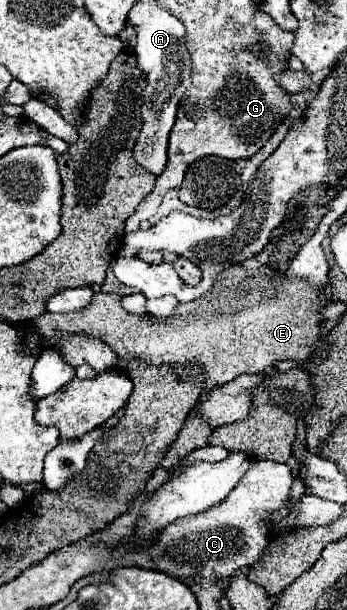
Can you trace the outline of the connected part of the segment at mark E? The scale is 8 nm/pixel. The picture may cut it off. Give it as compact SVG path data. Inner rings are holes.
M240 266L226 268L218 274L214 286L198 300L176 304L170 318L156 318L148 312L126 312L120 304L124 296L126 294L118 292L98 292L86 312L46 312L38 316L32 320L36 332L26 334L24 338L26 346L32 352L36 352L40 344L52 348L56 342L54 330L62 330L64 334L86 332L106 342L120 356L122 366L134 356L156 366L168 362L178 362L182 366L198 364L204 368L204 388L212 390L216 384L230 382L238 374L260 374L270 370L272 364L280 360L308 362L330 332L328 326L320 324L324 300L316 290L310 290L304 280L292 278L270 266L252 270Z

